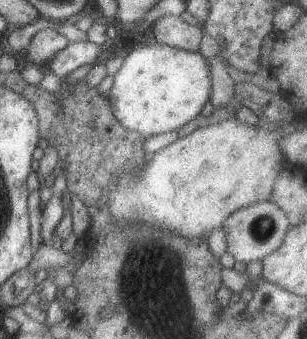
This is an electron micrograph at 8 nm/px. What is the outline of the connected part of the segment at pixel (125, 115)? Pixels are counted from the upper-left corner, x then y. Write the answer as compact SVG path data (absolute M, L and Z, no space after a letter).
M150 42L130 50L115 72L107 100L113 116L123 128L143 137L177 131L193 118L211 96L211 78L207 60L199 52Z

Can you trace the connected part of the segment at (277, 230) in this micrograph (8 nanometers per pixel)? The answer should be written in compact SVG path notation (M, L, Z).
M271 200L250 204L236 210L223 220L222 230L225 234L226 251L233 256L235 261L243 262L243 264L255 260L261 261L263 256L279 248L289 226L285 214Z

